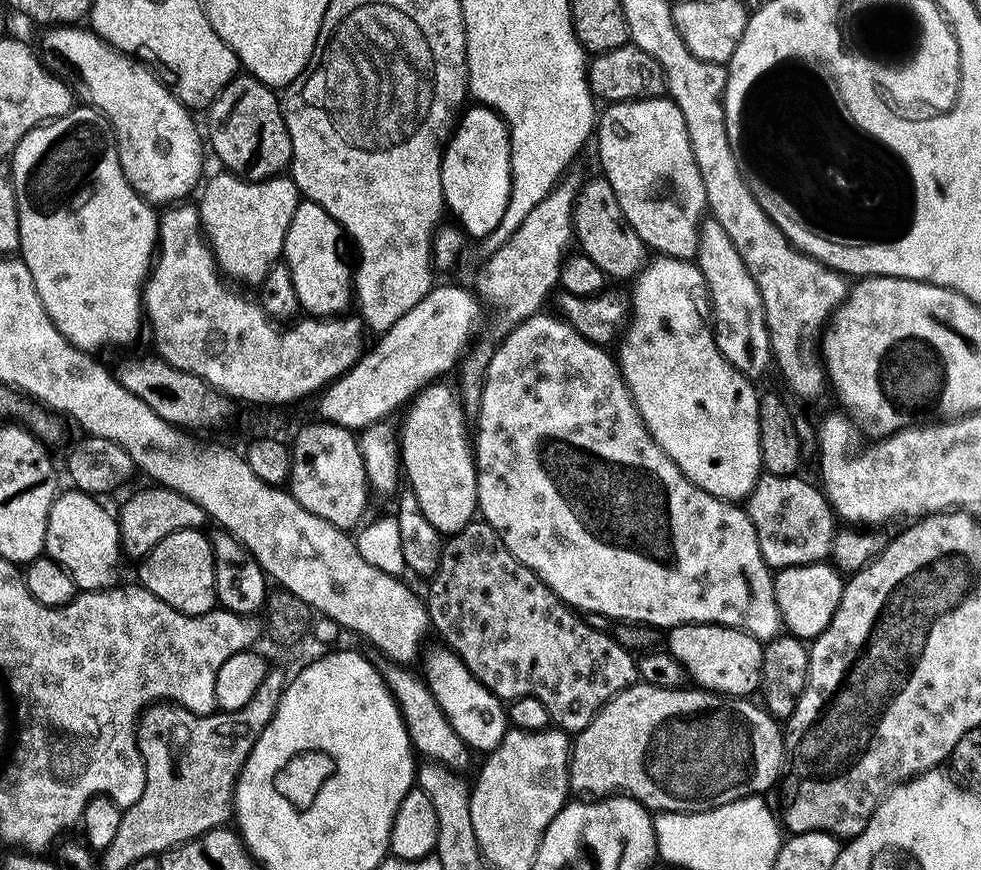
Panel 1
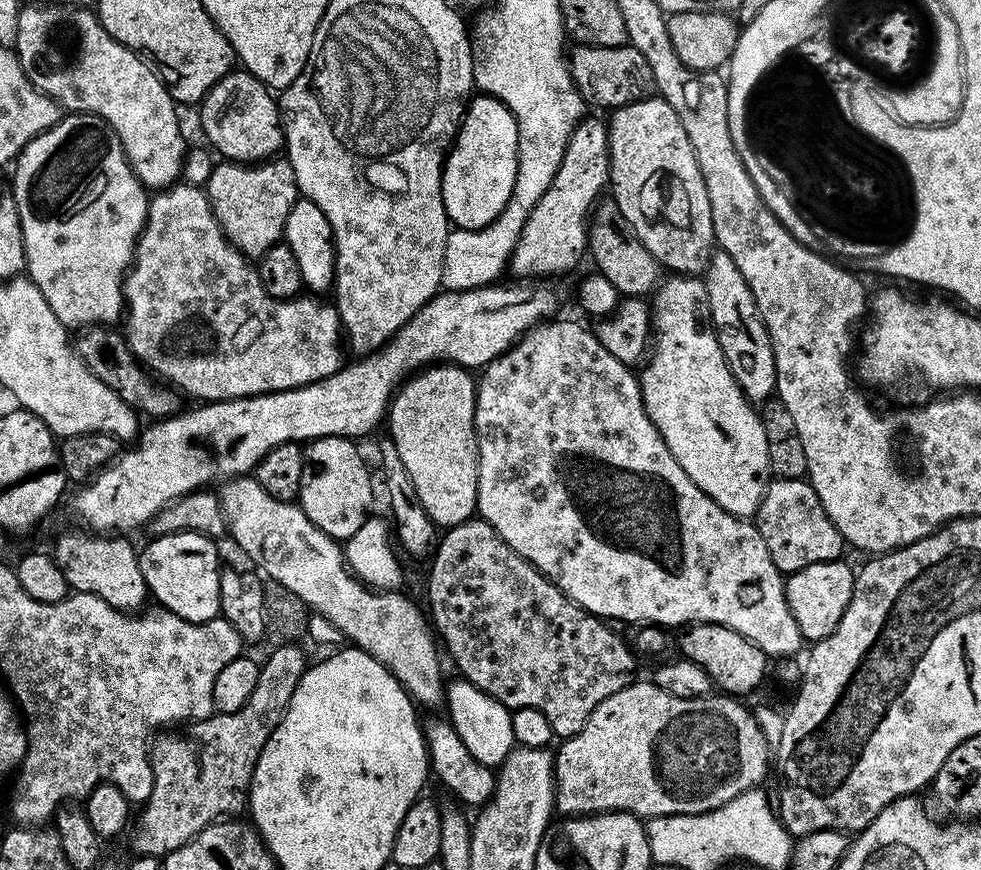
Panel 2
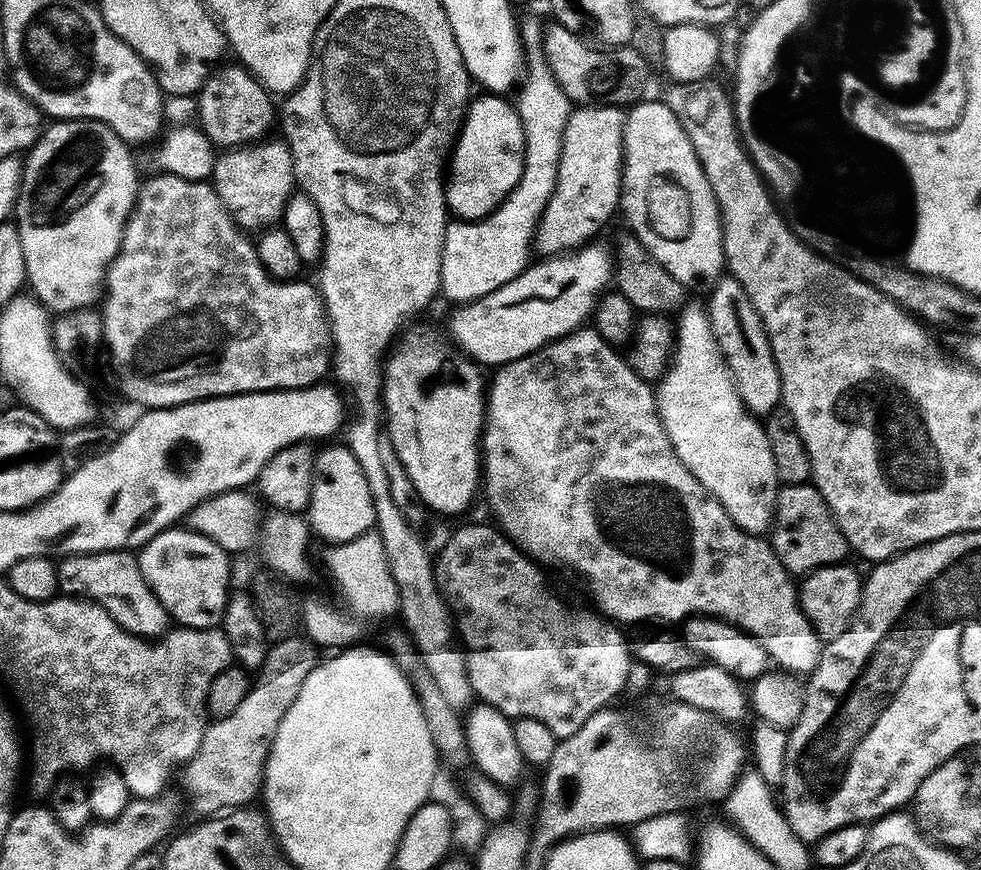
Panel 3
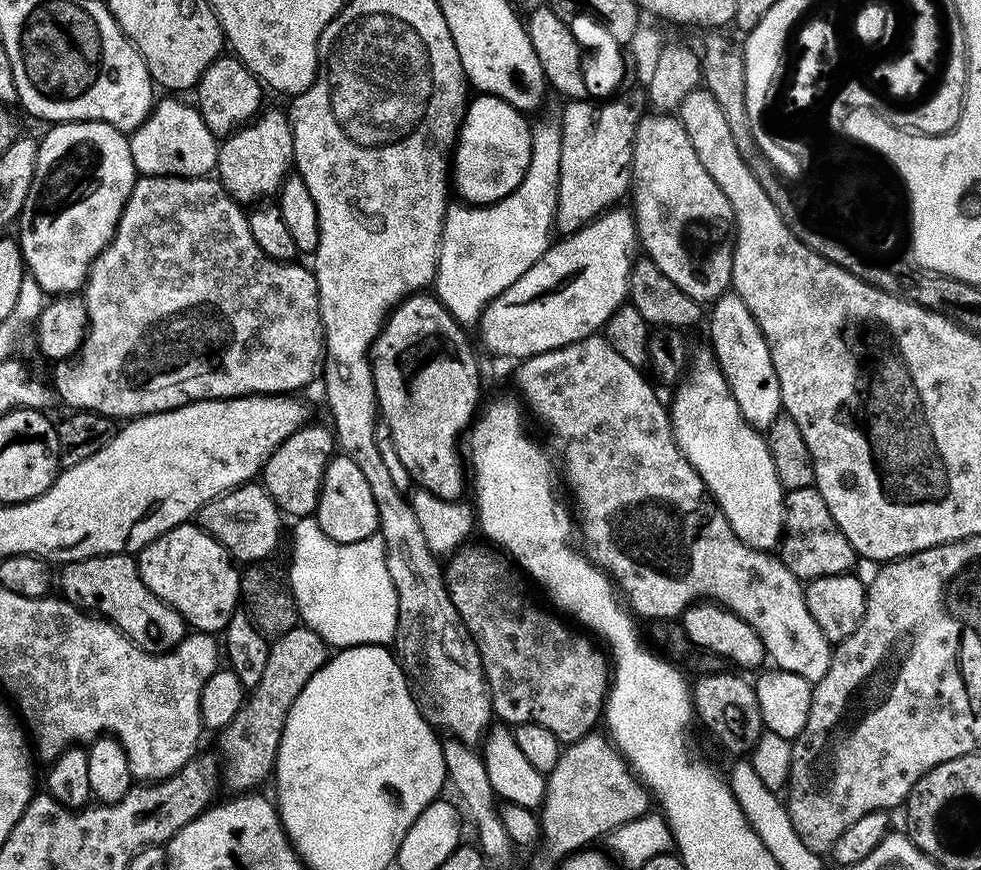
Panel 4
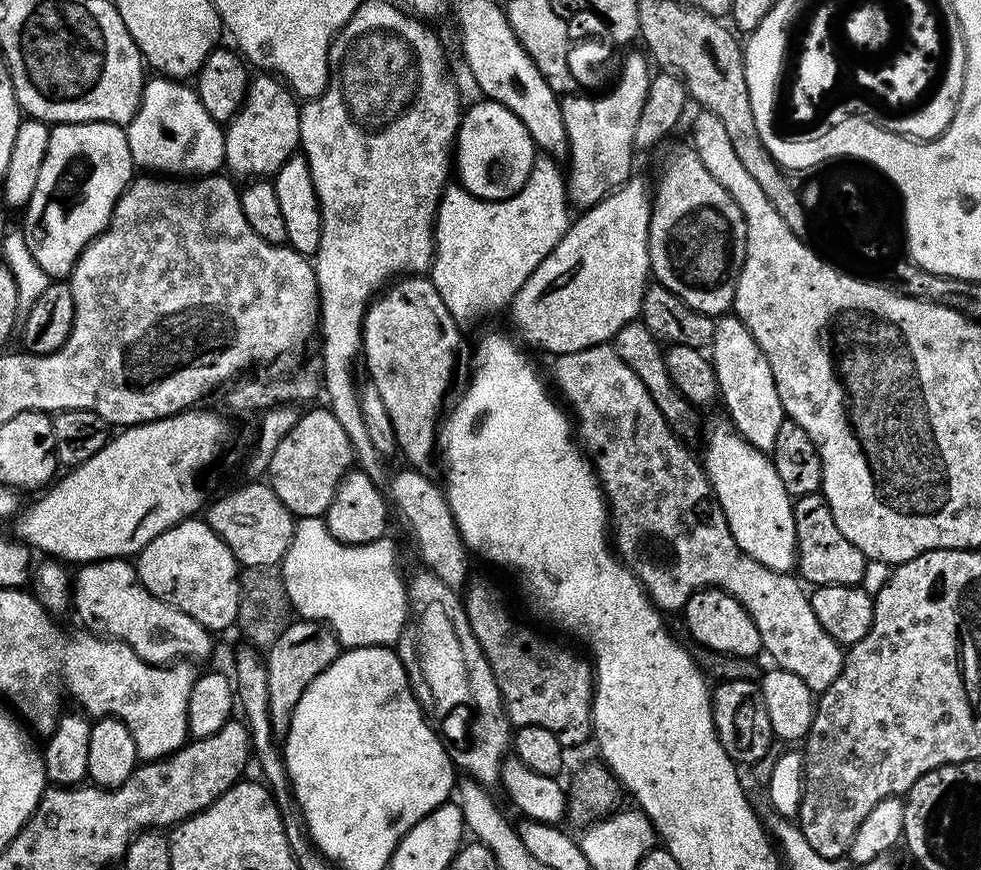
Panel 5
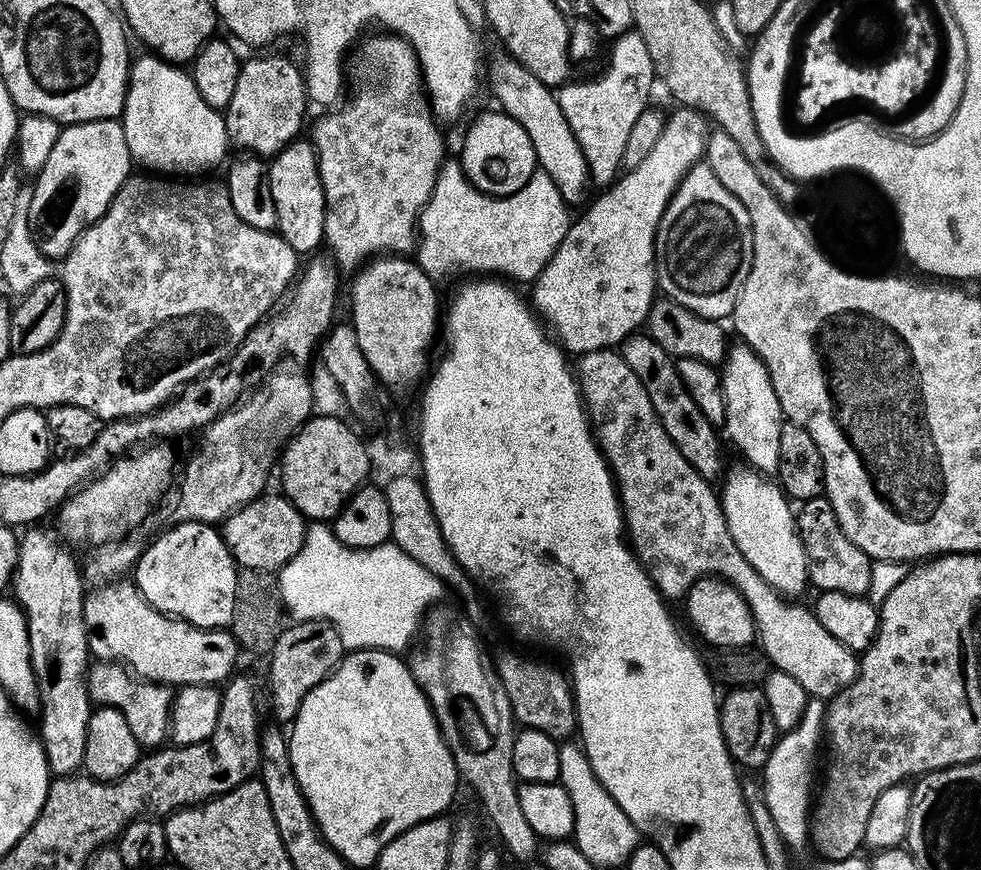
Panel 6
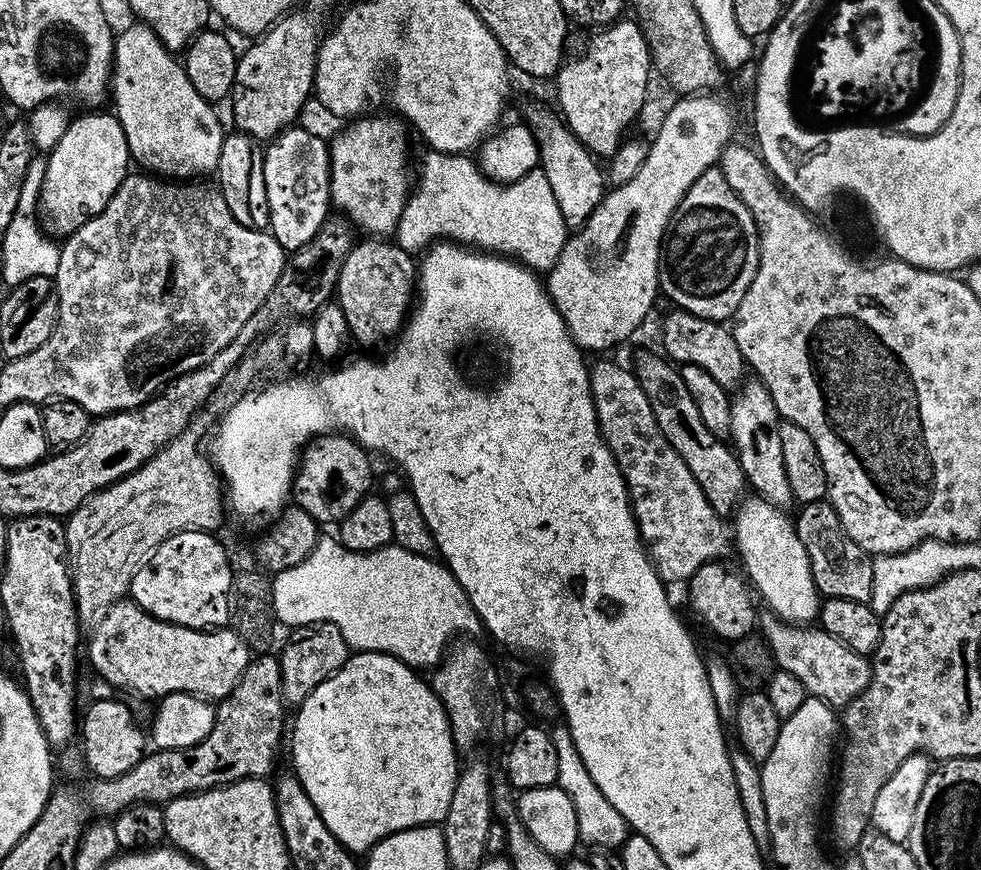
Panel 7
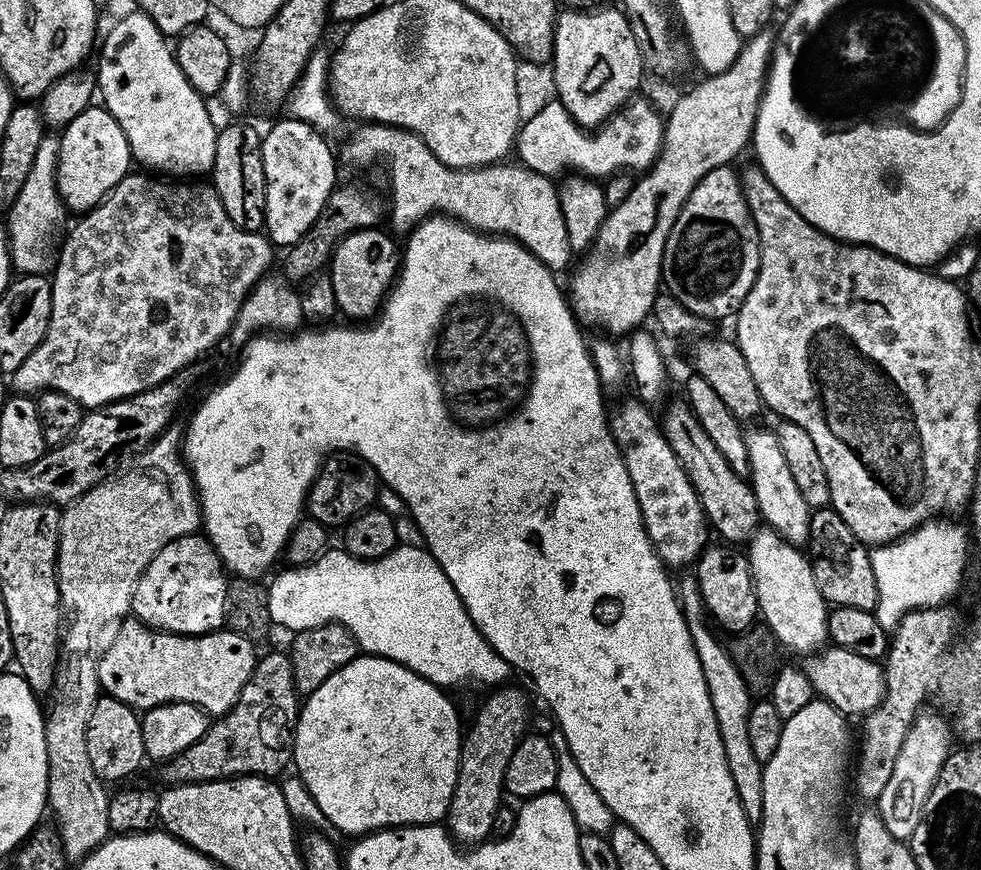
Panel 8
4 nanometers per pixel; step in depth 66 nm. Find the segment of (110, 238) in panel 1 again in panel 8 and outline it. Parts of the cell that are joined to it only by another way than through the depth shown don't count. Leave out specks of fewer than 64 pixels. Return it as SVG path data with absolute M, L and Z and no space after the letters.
M89 106L74 122L59 133L60 153L56 168L56 186L63 205L76 214L91 212L134 164L126 134L104 106Z

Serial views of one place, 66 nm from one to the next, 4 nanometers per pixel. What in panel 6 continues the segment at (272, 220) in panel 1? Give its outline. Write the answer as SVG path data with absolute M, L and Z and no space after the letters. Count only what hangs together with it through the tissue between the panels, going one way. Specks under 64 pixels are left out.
M256 56L240 65L234 98L230 98L222 115L228 143L244 154L261 158L277 156L287 144L301 135L304 111L310 108L308 90L304 82L304 69L288 56Z

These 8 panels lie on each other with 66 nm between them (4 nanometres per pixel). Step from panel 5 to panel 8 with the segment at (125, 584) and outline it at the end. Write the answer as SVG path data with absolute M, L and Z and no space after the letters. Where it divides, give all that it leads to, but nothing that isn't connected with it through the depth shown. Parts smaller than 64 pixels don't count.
M129 618L118 630L118 638L100 657L98 678L100 687L107 695L126 702L131 708L147 710L154 706L190 702L207 712L209 717L219 718L236 703L254 670L258 659L257 645L242 634L231 630L208 632L204 636L180 636L176 632L162 632L148 627L141 620Z

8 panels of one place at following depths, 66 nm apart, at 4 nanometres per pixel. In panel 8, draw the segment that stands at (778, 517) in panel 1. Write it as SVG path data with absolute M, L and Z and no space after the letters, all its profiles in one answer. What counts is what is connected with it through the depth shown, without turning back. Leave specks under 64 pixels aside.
M831 506L813 511L806 548L810 553L814 582L818 582L818 590L822 594L825 604L838 608L854 606L857 610L867 612L876 611L878 582L874 582L872 553L854 535L850 526L846 526L846 522L842 522L842 518Z

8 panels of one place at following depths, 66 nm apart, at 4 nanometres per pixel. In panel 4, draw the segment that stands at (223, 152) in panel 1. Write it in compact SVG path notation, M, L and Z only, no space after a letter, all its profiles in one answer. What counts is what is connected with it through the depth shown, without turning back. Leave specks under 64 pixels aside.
M221 54L196 83L194 104L213 135L223 138L256 119L262 108L260 103L264 100L263 91L265 89L261 81L257 80L254 73L235 54Z

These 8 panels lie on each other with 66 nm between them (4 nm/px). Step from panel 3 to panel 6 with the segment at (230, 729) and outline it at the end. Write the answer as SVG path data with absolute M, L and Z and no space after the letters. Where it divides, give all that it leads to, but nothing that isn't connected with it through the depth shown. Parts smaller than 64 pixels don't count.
M302 620L289 623L287 627L281 631L278 642L274 642L272 651L267 657L267 660L269 660L268 680L266 676L266 684L272 687L272 712L277 716L273 717L280 722L291 722L295 720L298 710L306 698L306 694L310 694L310 690L314 690L314 686L321 684L321 682L338 667L345 655L346 649L342 638L338 634L338 630L335 626L328 623L327 620Z

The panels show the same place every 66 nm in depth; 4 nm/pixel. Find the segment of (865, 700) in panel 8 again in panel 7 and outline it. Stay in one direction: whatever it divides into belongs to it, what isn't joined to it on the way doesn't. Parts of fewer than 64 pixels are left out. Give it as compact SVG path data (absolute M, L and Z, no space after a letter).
M771 614L759 617L758 628L772 648L777 669L798 678L807 695L817 696L833 706L843 706L866 690L872 677L869 657L850 650L823 628L790 624Z

